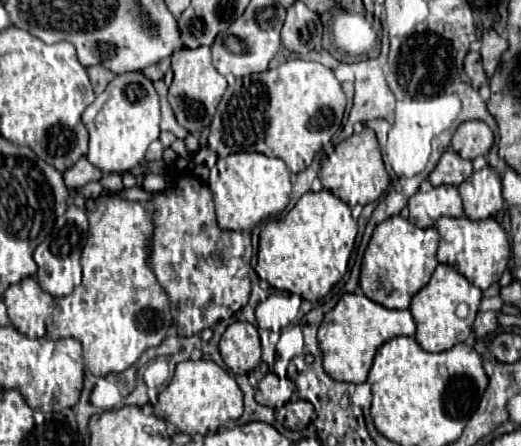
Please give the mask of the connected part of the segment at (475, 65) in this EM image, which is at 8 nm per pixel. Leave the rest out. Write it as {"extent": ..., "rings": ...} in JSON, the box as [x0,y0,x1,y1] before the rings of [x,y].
{"extent":[463,51,487,89],"rings":[[[469,51],[463,65],[465,65],[465,71],[469,75],[469,81],[471,81],[473,89],[479,89],[483,83],[487,83],[487,75],[485,75],[485,71],[481,67],[481,55],[479,53]]]}

